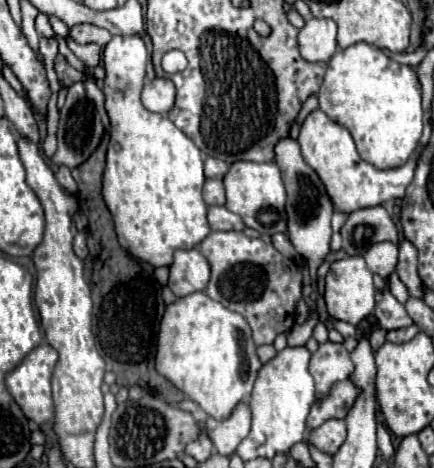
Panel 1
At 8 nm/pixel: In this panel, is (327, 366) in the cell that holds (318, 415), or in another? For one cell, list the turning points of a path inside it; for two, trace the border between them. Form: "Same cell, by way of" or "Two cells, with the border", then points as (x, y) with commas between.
Two cells, with the border (318, 401), (327, 398), (327, 396), (331, 393), (331, 388), (335, 386), (336, 383), (351, 378)

